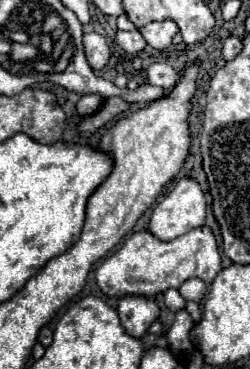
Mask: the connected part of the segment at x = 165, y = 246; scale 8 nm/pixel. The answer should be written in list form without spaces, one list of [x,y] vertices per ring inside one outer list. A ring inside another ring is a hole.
[[[202,225],[184,233],[172,241],[160,241],[150,231],[132,233],[122,247],[108,257],[96,269],[96,283],[108,297],[126,297],[126,295],[140,295],[140,297],[156,297],[166,289],[178,289],[184,281],[198,277],[204,283],[212,283],[218,271],[222,269],[222,255],[218,249],[218,241],[210,227]]]

